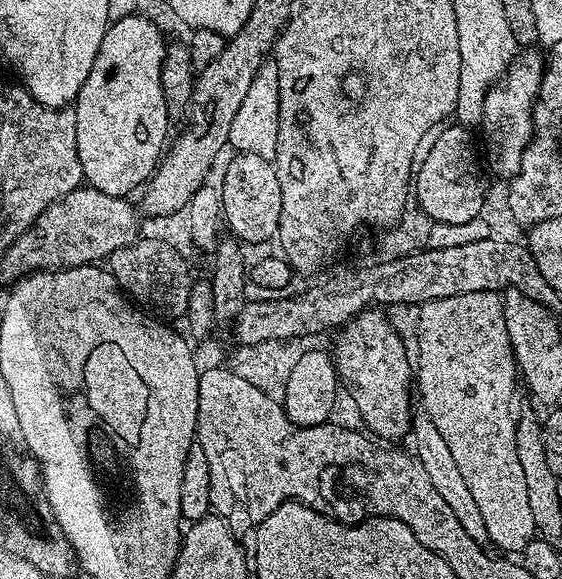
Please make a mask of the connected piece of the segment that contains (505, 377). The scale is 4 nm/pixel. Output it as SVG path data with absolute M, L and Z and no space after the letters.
M482 291L481 293L461 293L457 297L441 297L440 299L434 299L428 303L422 304L418 308L419 311L419 363L417 359L417 395L423 398L421 403L422 410L426 411L429 418L433 421L433 425L441 433L443 443L449 445L449 450L453 452L453 461L457 461L457 469L461 471L461 477L465 477L465 485L469 485L469 493L473 493L473 501L477 501L477 509L481 509L481 521L485 521L485 529L487 530L487 538L493 544L496 543L500 547L498 550L503 553L511 553L507 551L515 551L515 553L521 553L525 549L525 545L529 545L529 541L536 538L537 532L535 529L535 522L533 521L533 512L529 509L529 493L525 490L525 473L521 471L521 460L517 457L517 437L515 436L515 424L517 422L516 412L511 412L511 402L515 399L515 379L517 383L517 368L515 365L515 354L511 348L511 342L509 341L509 333L505 329L505 317L503 316L503 300L496 292Z

